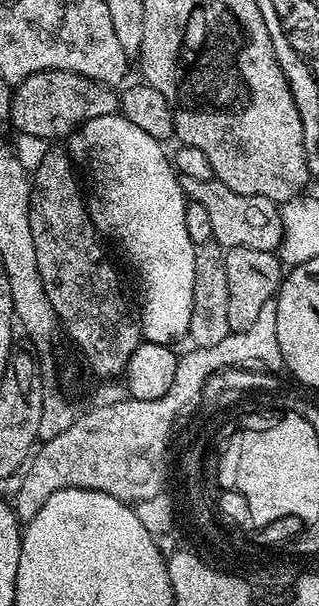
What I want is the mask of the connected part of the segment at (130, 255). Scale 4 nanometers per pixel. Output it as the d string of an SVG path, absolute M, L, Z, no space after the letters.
M121 112L100 115L96 119L85 121L68 138L68 152L71 158L81 168L82 165L86 168L86 173L90 176L90 185L94 188L94 194L89 194L88 197L88 208L91 217L94 219L95 229L98 230L99 234L105 235L107 238L110 236L122 248L122 253L126 256L127 263L134 268L134 273L138 276L138 285L142 288L142 317L140 313L140 324L142 326L143 338L152 343L173 346L175 344L174 341L183 340L186 337L188 319L192 319L192 283L196 283L196 255L194 254L196 246L192 243L192 239L188 239L188 227L184 223L184 211L186 210L188 198L182 192L182 183L171 158L162 149L165 149L163 142L152 139L152 135L148 135L145 131L140 131L140 127L136 127L136 123L128 123L128 119L123 117Z

